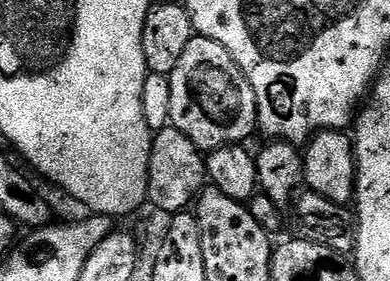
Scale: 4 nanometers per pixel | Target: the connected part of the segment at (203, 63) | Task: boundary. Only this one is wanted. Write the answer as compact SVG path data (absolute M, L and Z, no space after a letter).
M195 35L169 74L169 124L179 129L202 151L242 145L256 133L256 102L242 68L220 43Z

